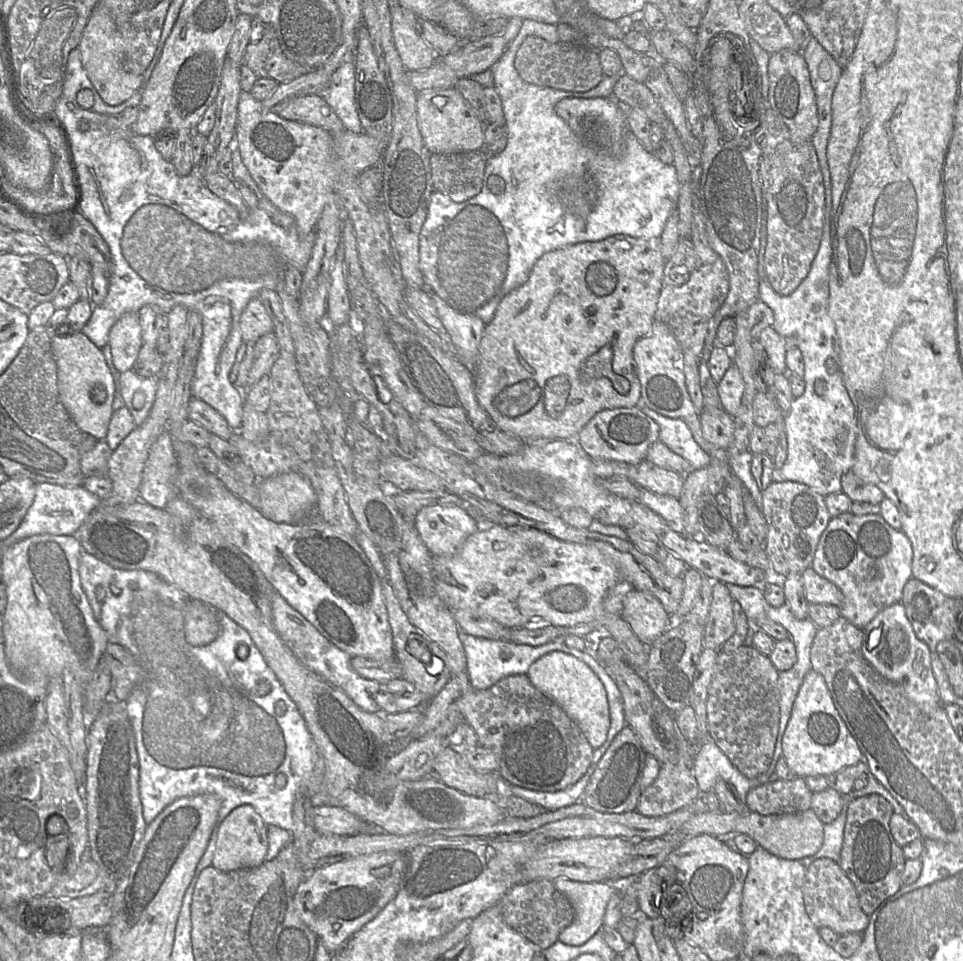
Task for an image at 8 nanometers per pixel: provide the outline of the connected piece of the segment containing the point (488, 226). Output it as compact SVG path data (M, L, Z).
M524 19L516 37L508 45L500 59L491 68L494 77L493 84L502 102L503 112L505 115L505 131L508 140L506 147L502 152L495 156L487 157L483 184L480 193L465 202L458 203L454 202L440 191L433 189L430 196L428 213L419 234L419 268L422 272L425 285L431 291L443 298L454 310L463 314L476 316L480 318L485 325L492 319L500 300L510 291L526 282L535 262L543 254L568 245L599 241L618 234L642 239L659 239L668 218L678 206L680 182L677 177L676 168L673 164L663 163L654 153L646 151L633 133L630 131L626 132L625 150L620 156L612 157L598 154L590 148L584 146L569 127L567 122L558 116L555 111L555 105L560 100L565 98L613 98L613 87L618 81L620 74L604 76L596 87L586 92L564 91L528 83L517 73L514 67L514 60L523 41L531 36L540 37L552 44L559 42L557 25L531 19Z

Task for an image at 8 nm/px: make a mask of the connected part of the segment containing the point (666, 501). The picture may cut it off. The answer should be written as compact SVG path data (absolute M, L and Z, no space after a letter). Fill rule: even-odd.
M642 489L637 501L659 515L671 529L683 533L685 511L677 498Z

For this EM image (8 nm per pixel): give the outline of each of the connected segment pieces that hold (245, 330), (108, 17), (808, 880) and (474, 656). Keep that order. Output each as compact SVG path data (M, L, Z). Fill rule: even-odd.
M259 296L252 298L240 317L240 330L244 343L255 343L273 331L273 322Z
M99 2L94 8L84 28L78 48L88 78L106 104L111 106L120 105L141 88L143 75L132 74L124 68L123 40L110 10L103 2Z
M820 858L806 868L802 887L806 913L817 927L828 927L839 936L848 933L864 933L869 923L869 916L860 907L854 885L842 871L837 862Z
M459 631L459 638L463 645L467 674L472 686L476 689L487 689L503 677L513 674L527 674L530 666L540 657L554 651L571 654L563 640L551 641L539 646L516 644L508 640L492 640L466 634Z

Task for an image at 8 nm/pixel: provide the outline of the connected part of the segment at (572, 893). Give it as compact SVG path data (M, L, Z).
M566 878L552 881L556 889L571 903L575 911L573 922L558 937L568 945L582 945L600 931L611 896L623 890L622 885L611 882L577 882Z

